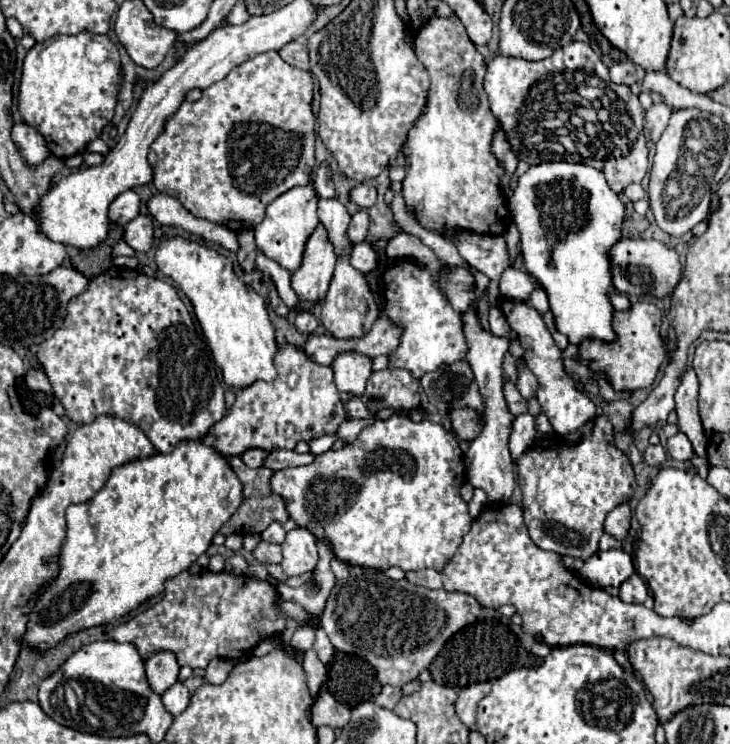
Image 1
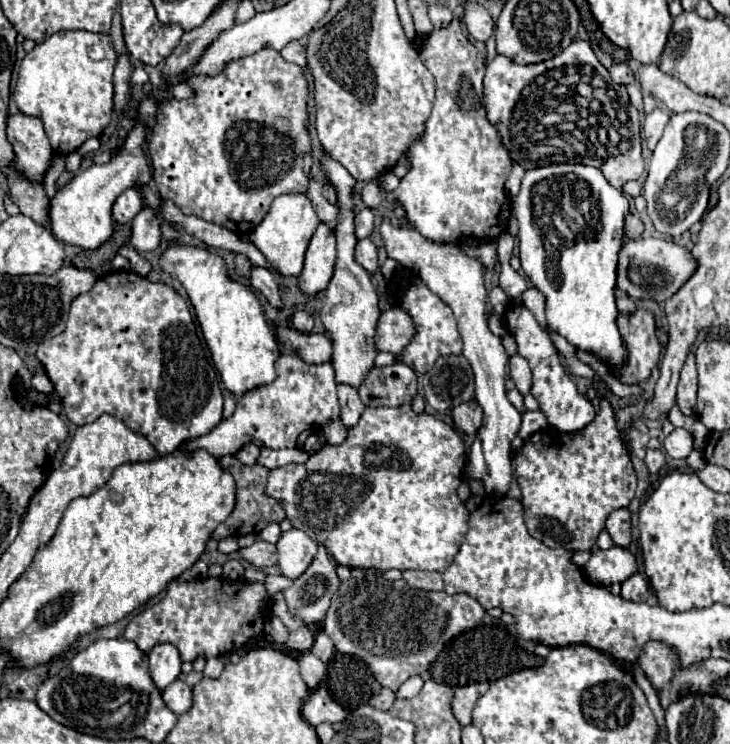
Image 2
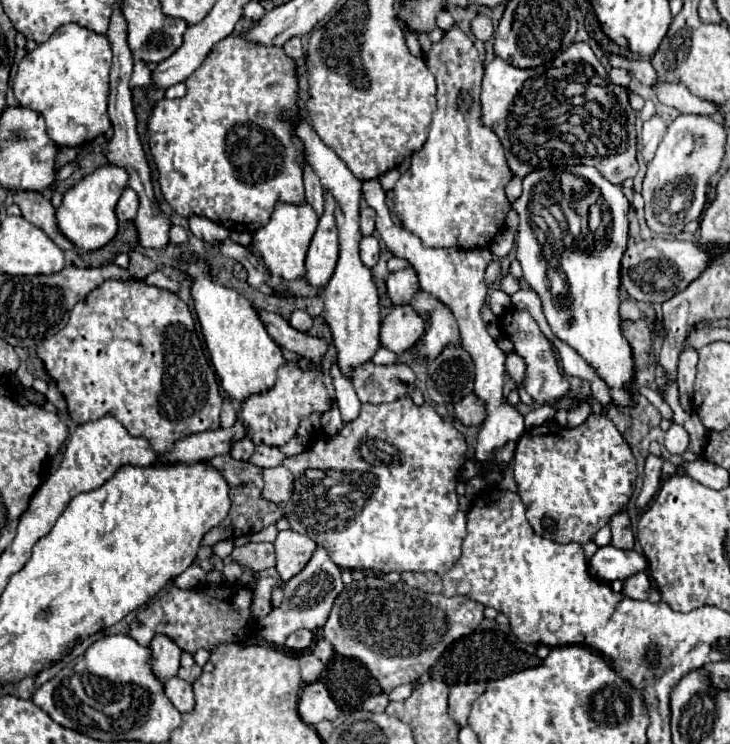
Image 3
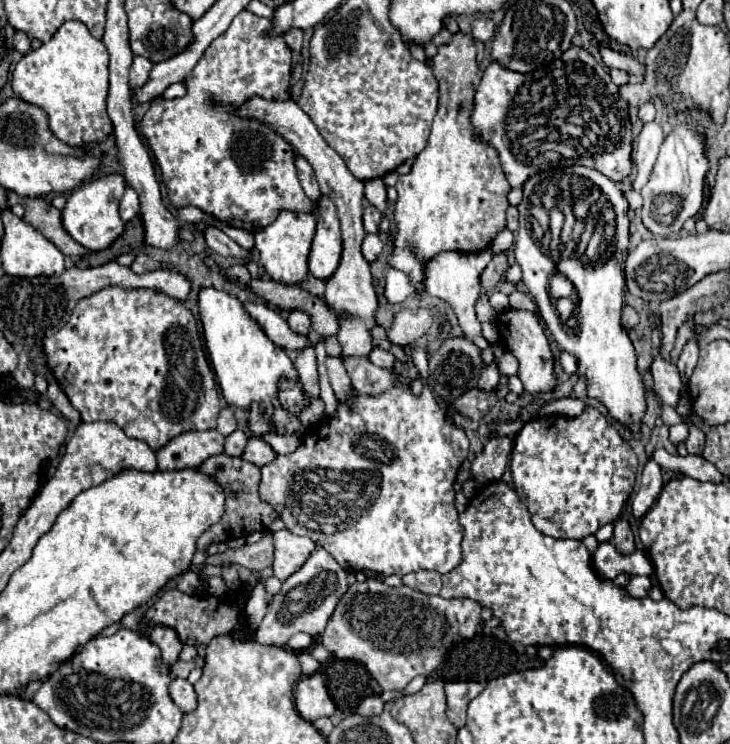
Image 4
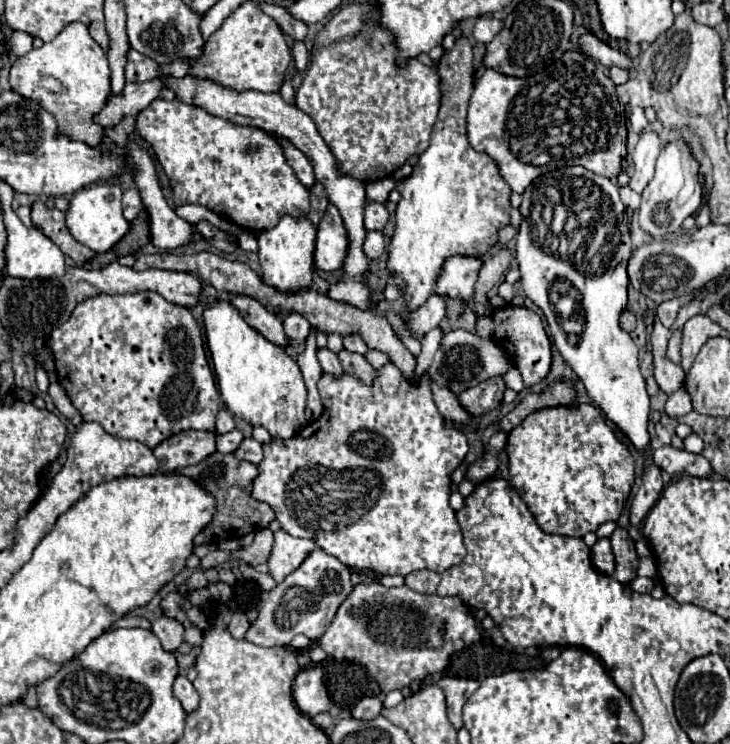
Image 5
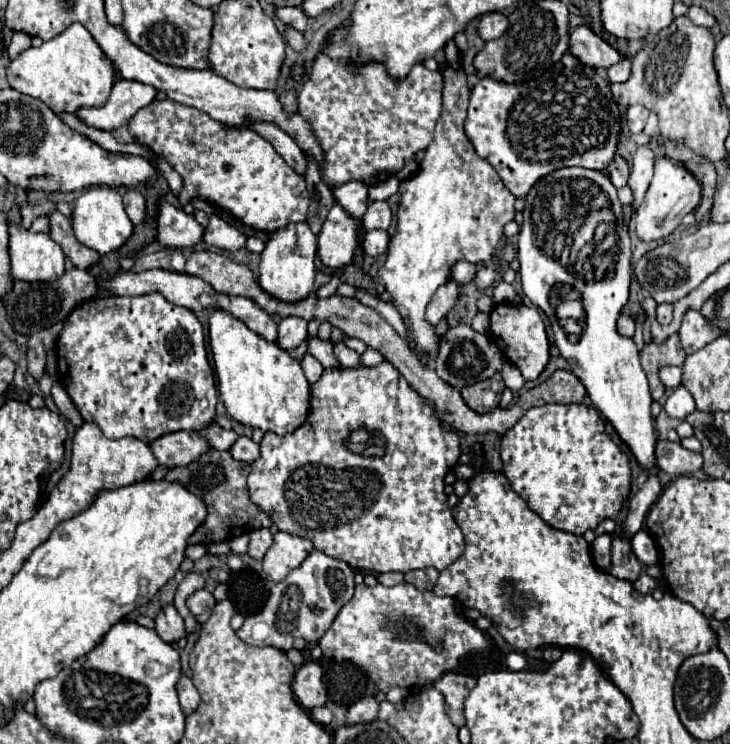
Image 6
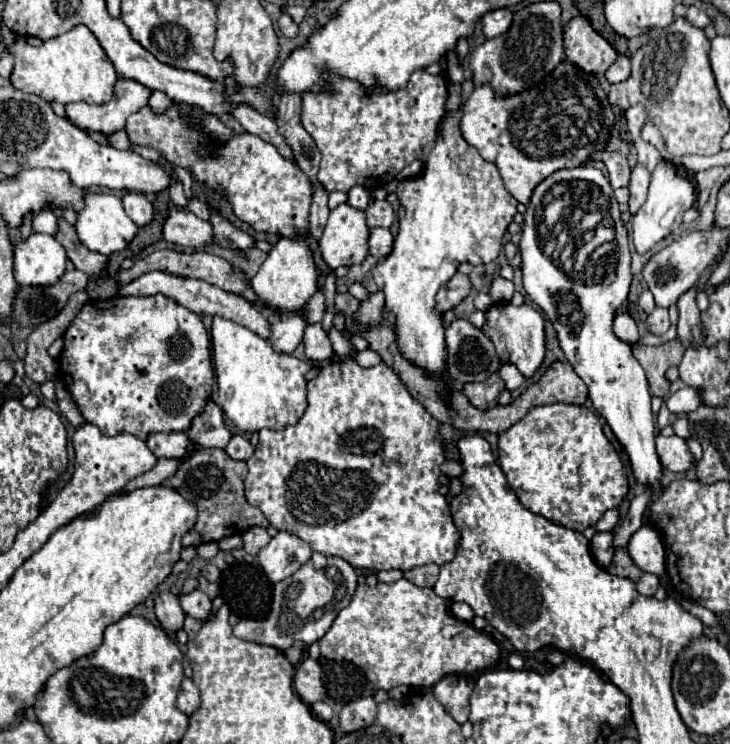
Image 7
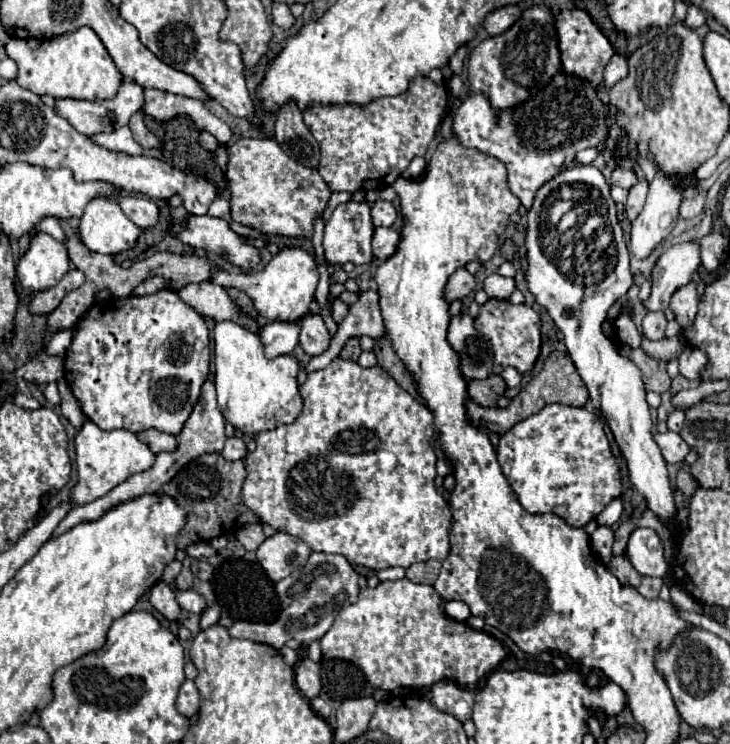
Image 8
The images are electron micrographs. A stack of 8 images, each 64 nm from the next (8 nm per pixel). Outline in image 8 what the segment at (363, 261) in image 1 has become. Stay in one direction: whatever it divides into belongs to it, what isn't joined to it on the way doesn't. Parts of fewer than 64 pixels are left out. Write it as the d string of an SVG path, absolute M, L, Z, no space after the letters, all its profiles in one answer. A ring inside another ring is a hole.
M376 228L374 238L372 238L372 250L374 258L378 260L388 260L400 244L400 234L392 228Z

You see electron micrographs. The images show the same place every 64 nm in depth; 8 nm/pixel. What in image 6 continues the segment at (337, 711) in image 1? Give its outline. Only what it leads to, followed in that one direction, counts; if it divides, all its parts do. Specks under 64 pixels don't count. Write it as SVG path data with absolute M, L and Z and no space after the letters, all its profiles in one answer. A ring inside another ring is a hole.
M306 660L296 672L292 690L294 690L294 696L298 698L298 702L306 710L312 710L316 706L324 706L326 704L326 688L322 684L320 664L314 660Z

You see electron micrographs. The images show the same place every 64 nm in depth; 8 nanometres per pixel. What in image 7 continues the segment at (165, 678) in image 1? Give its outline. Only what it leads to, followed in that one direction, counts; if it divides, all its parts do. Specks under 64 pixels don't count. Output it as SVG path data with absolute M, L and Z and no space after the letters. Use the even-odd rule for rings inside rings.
M160 592L154 598L154 608L156 608L156 616L158 616L162 628L168 634L178 632L182 628L182 622L184 622L184 616L186 614L180 608L178 596L174 596L172 592Z

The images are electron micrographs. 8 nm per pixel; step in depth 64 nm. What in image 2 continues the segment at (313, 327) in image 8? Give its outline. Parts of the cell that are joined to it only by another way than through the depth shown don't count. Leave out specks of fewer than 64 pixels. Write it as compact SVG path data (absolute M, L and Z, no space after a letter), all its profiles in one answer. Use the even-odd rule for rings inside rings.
M338 384L338 400L340 400L340 420L344 426L354 426L364 410L364 404L360 402L358 390L348 384Z

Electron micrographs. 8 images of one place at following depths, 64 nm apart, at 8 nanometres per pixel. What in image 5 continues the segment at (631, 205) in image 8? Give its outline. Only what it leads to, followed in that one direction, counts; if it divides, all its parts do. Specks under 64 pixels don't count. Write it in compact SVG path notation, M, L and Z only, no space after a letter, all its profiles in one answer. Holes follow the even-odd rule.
M646 130L640 136L640 142L632 154L634 158L634 176L630 178L630 188L638 194L648 186L648 182L654 176L654 164L660 154L660 138L654 130Z

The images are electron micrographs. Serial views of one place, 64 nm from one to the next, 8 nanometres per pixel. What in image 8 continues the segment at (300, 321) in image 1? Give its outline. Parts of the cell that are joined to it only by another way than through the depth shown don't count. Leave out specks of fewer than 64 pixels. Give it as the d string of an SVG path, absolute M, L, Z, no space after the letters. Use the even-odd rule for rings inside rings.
M270 322L260 328L260 340L264 346L264 354L268 358L276 358L282 354L290 354L298 344L298 324L288 322Z

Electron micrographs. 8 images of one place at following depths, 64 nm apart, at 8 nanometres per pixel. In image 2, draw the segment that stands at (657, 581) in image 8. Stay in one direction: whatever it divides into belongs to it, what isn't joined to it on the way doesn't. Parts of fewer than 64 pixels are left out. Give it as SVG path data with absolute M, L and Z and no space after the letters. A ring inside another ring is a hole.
M634 574L630 576L628 580L622 582L622 596L626 600L634 600L634 602L646 602L650 594L650 586L648 586L648 580L644 574Z

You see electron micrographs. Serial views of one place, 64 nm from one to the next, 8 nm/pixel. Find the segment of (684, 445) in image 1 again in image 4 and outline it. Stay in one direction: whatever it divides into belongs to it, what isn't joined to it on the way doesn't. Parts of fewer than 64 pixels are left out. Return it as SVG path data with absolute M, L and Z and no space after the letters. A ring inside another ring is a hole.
M680 422L680 424L676 424L676 426L670 426L670 440L672 440L674 444L684 442L686 438L688 438L688 426L686 426L684 422Z

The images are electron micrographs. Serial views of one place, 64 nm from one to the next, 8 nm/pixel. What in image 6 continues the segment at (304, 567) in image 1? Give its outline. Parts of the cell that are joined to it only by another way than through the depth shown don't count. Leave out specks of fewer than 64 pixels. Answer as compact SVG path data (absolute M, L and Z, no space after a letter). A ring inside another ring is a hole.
M278 532L274 536L274 544L266 550L262 558L264 572L270 580L280 582L284 580L294 568L298 568L304 558L314 550L310 540L288 534L288 532Z

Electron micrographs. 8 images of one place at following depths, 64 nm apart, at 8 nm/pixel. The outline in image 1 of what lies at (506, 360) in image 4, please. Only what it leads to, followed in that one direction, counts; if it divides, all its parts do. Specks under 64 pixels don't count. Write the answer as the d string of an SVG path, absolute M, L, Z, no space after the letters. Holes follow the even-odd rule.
M518 360L516 366L518 366L518 392L522 392L522 396L526 396L526 400L528 400L528 398L532 398L536 394L538 380L530 372L530 368L526 366L524 360Z

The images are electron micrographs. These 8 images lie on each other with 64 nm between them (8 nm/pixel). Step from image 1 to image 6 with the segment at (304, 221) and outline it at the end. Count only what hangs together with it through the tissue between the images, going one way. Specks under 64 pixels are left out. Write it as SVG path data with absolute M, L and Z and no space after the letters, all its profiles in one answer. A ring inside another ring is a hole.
M290 224L284 230L278 230L266 242L260 260L258 286L272 298L282 302L304 300L314 290L314 254L316 254L316 236L310 232L308 224Z

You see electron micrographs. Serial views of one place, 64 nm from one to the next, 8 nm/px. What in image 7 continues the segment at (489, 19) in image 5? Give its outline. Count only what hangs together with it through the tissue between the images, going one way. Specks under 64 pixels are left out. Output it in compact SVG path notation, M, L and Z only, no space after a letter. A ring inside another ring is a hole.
M500 8L494 12L488 12L482 18L482 30L486 34L486 38L496 38L500 34L504 34L512 24L512 12L508 8Z

